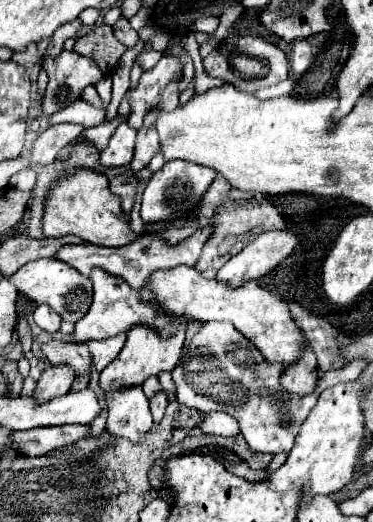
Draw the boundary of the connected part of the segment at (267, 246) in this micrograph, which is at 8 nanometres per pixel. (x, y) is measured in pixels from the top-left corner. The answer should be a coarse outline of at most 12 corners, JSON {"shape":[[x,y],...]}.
{"shape":[[293,228],[263,232],[219,268],[239,286],[263,278],[293,252]]}

